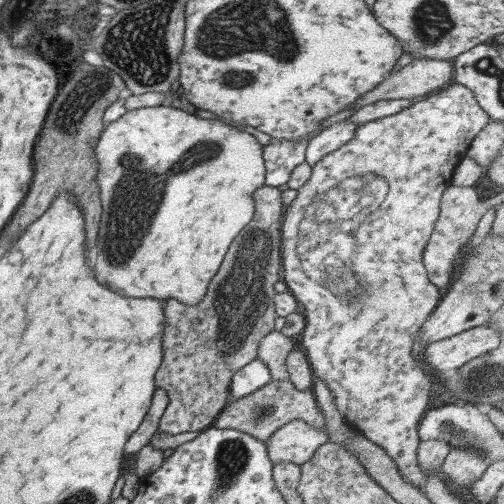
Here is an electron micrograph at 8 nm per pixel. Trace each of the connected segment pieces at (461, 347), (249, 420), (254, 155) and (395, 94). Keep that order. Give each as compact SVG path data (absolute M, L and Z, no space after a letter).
M486 324L433 342L423 350L426 362L433 366L437 372L442 372L461 367L473 358L494 350L500 341L497 328Z
M289 380L271 381L256 392L228 403L217 416L212 428L232 429L244 432L256 440L265 443L270 440L278 428L293 420L304 420L318 431L327 431L325 416L317 405L312 389L298 390Z
M171 105L146 106L136 110L127 110L120 118L114 119L105 125L95 146L95 155L98 161L96 182L101 196L102 218L100 218L100 232L98 232L98 256L94 264L96 280L110 290L126 290L124 294L132 298L146 298L154 296L162 301L175 298L184 304L194 306L207 293L210 281L219 271L220 265L228 252L230 245L240 232L248 226L254 218L255 204L253 192L265 184L265 162L262 159L262 144L248 132L232 127L220 120L208 120L198 117L198 113L190 114Z
M413 59L410 64L392 72L366 96L356 99L351 108L359 108L382 99L419 100L453 83L452 60Z

